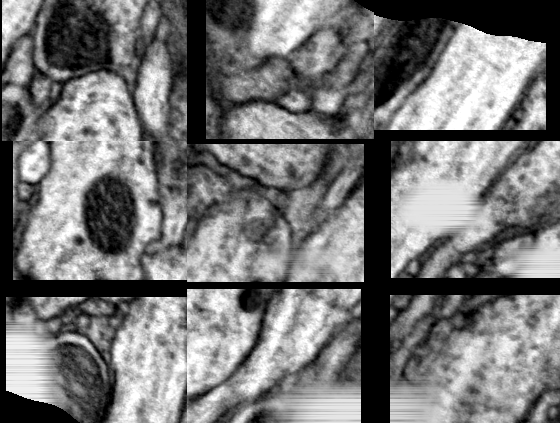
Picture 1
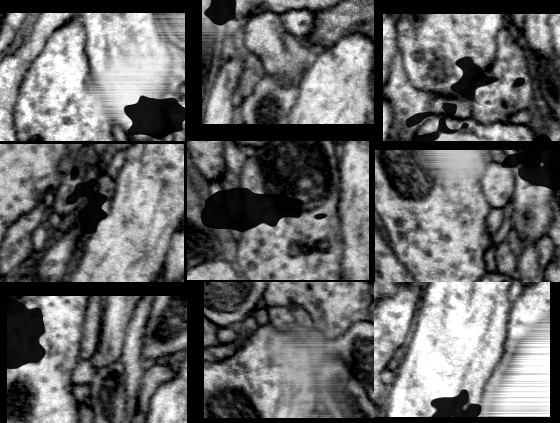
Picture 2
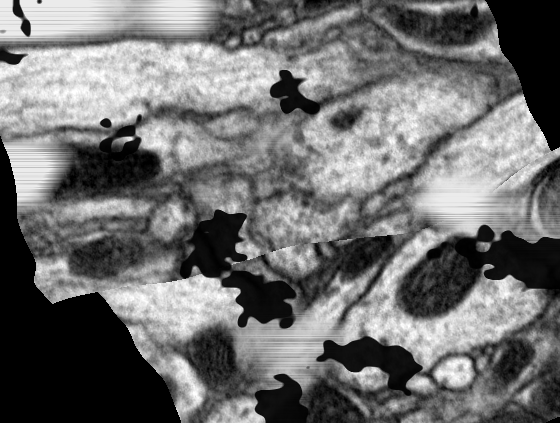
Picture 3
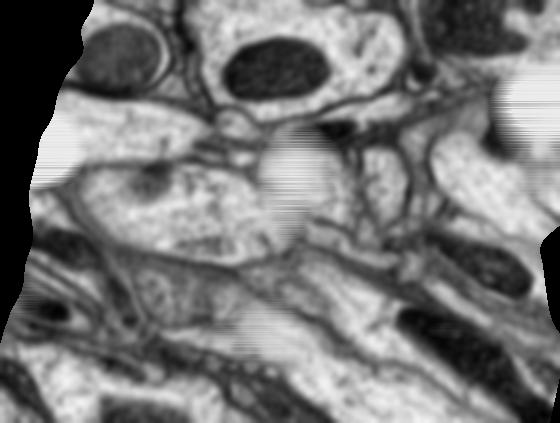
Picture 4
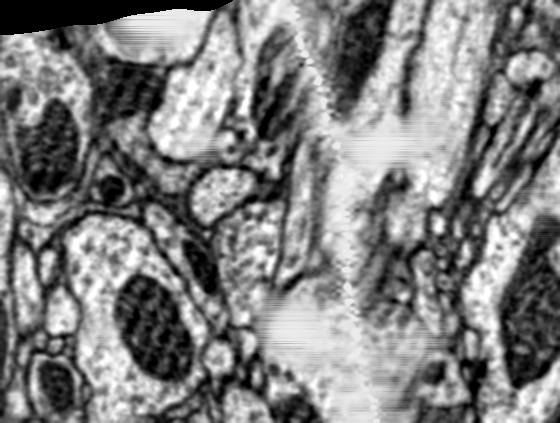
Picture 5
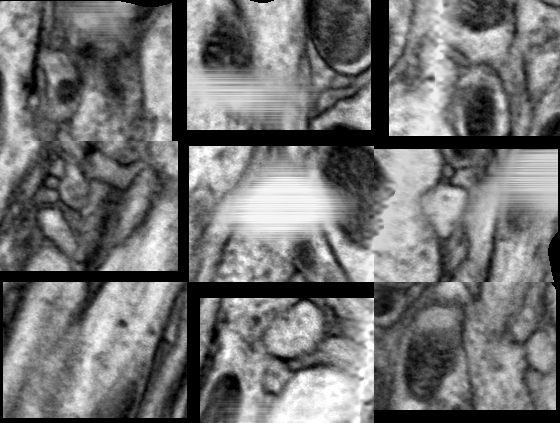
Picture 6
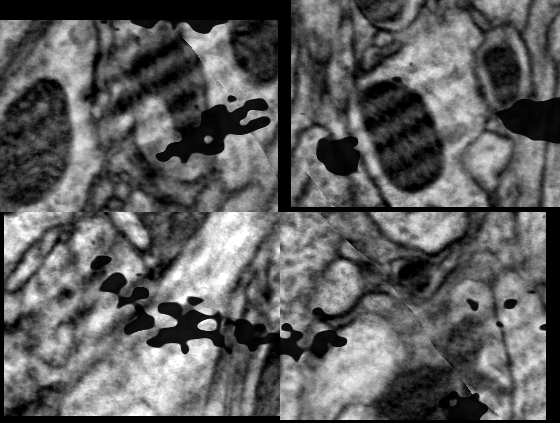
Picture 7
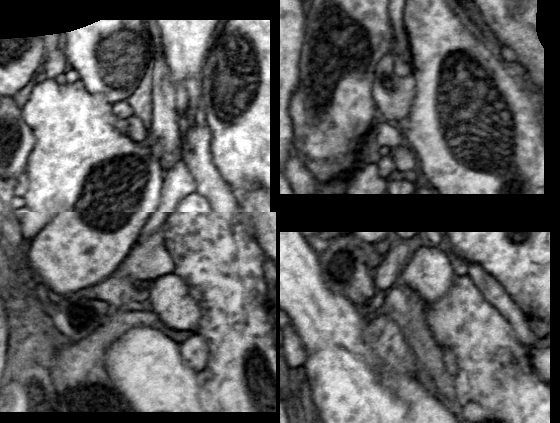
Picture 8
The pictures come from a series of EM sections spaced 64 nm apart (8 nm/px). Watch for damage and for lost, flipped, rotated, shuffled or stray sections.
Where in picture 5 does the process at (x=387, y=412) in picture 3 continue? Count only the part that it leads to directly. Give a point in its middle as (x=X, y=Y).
(x=50, y=265)

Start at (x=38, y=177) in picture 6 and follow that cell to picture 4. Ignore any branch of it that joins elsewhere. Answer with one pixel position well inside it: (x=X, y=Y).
(x=240, y=393)

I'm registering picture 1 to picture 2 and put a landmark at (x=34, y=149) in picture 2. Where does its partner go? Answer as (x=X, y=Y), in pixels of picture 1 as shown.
(x=459, y=358)

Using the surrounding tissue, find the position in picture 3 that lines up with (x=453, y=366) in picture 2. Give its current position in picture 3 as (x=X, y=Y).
(x=73, y=92)

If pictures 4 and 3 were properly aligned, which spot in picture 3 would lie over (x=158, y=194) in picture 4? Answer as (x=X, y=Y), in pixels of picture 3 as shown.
(x=425, y=124)

